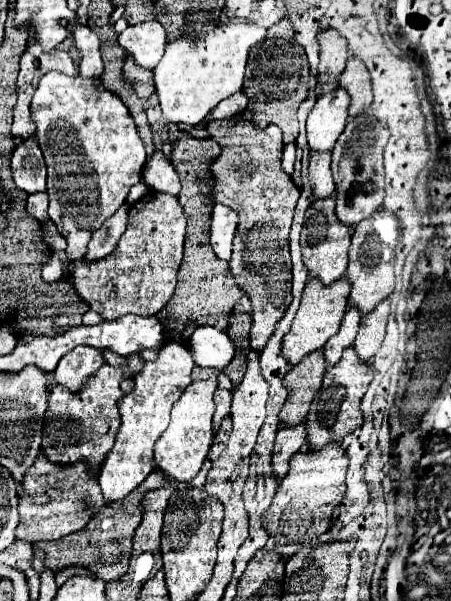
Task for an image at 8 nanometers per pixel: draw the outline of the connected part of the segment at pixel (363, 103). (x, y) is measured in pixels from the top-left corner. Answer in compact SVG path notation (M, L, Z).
M349 57L345 71L339 77L339 85L347 89L351 95L349 117L363 113L373 103L373 89L371 89L371 75L365 63L359 57Z

